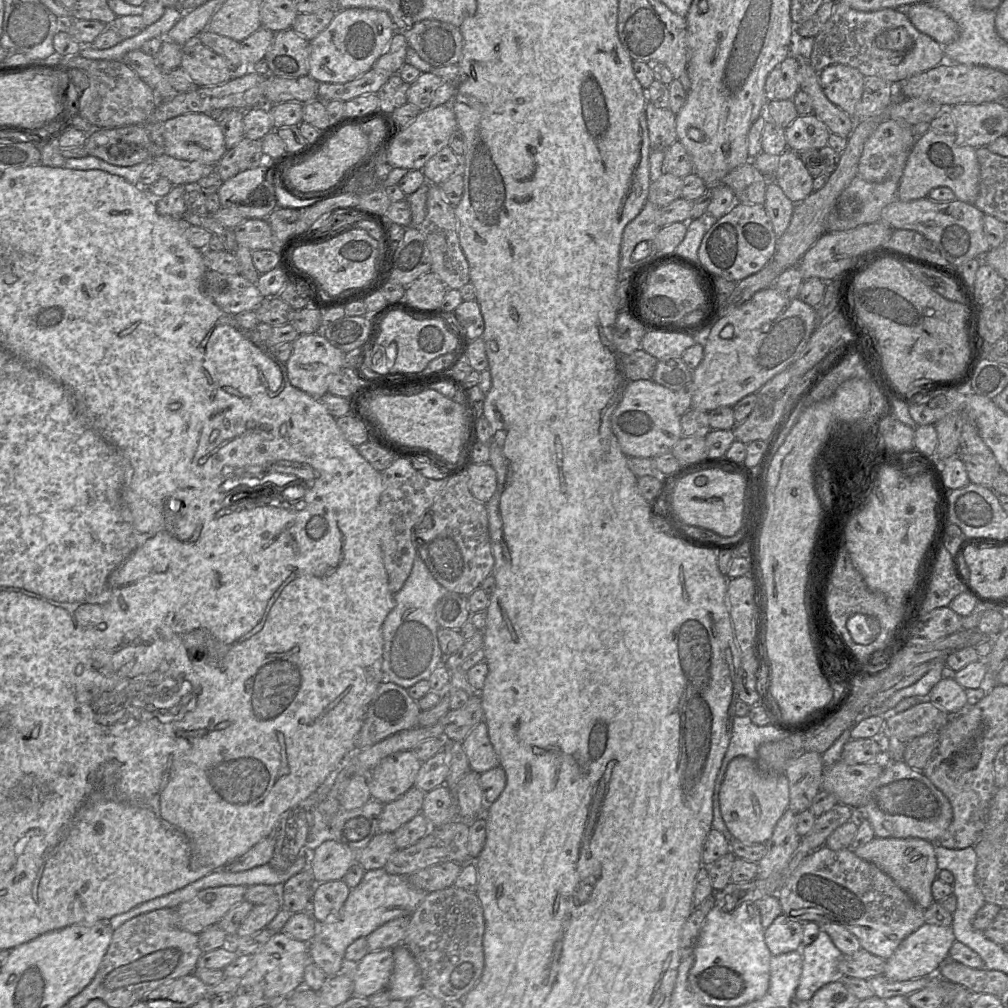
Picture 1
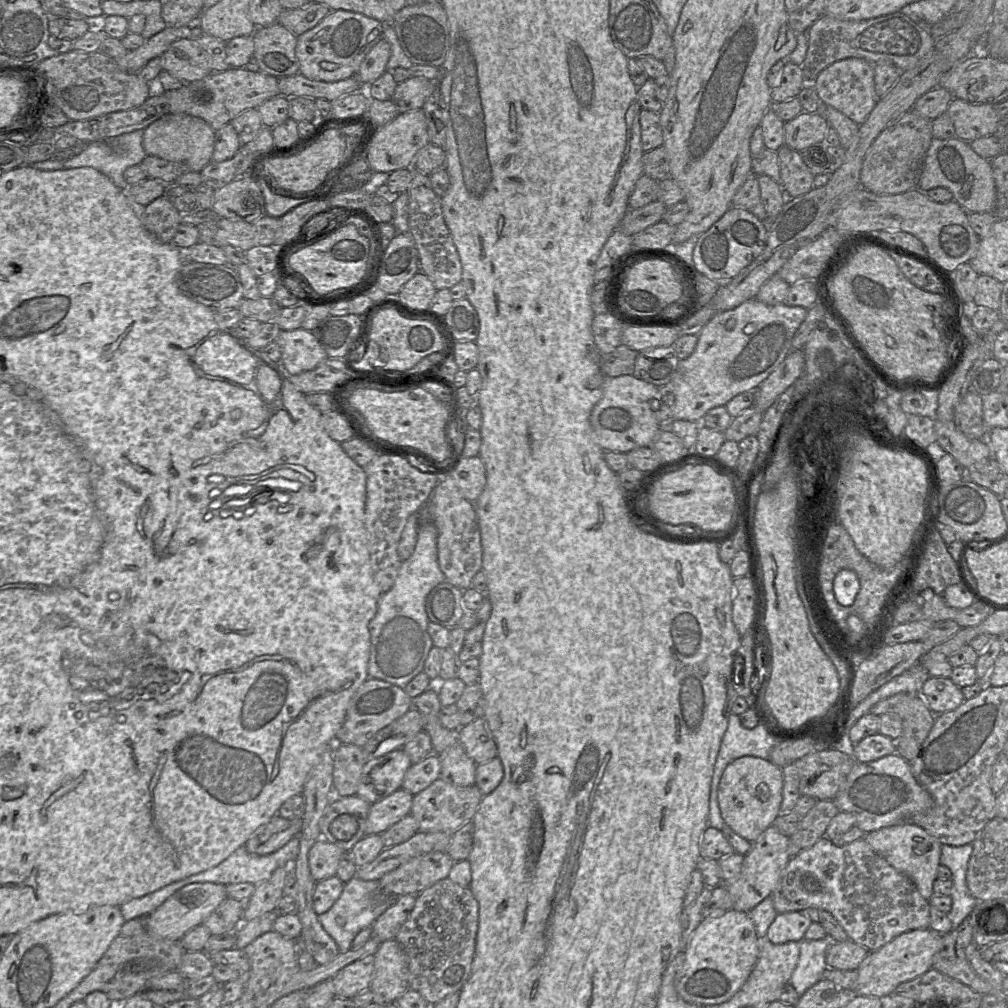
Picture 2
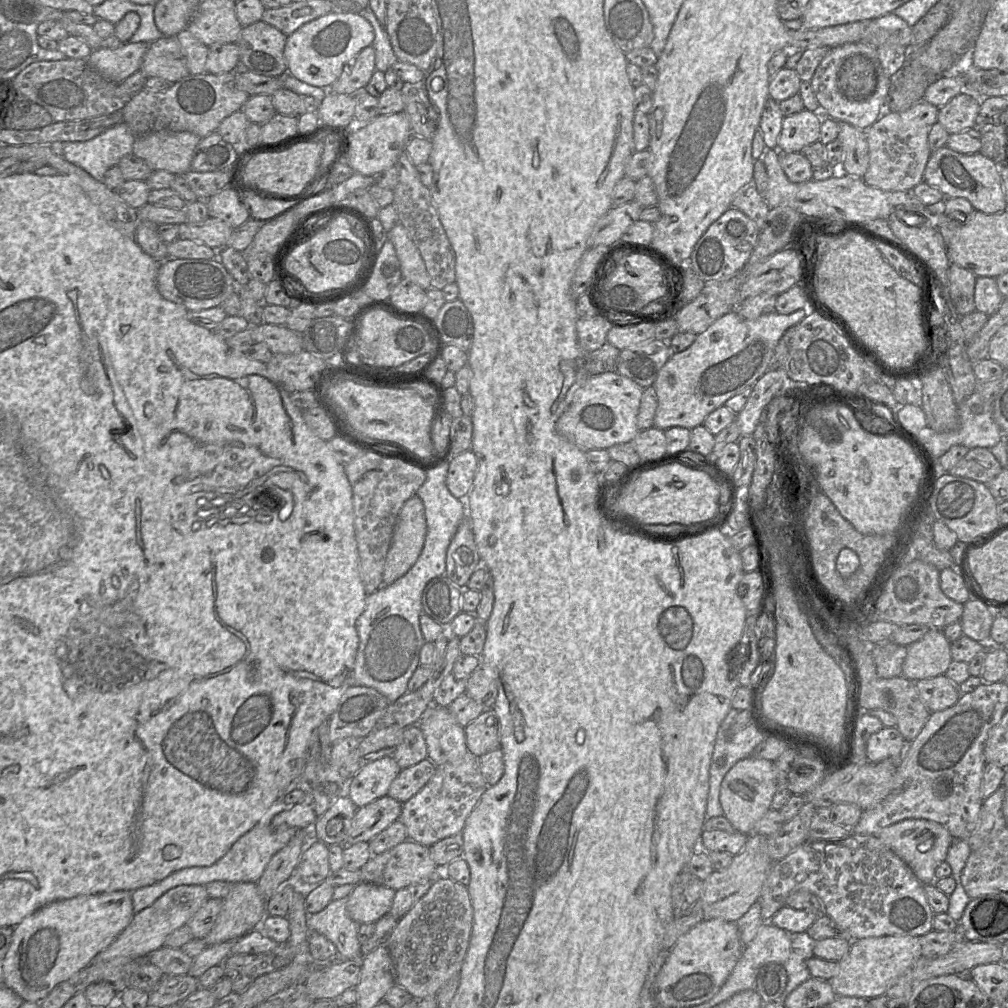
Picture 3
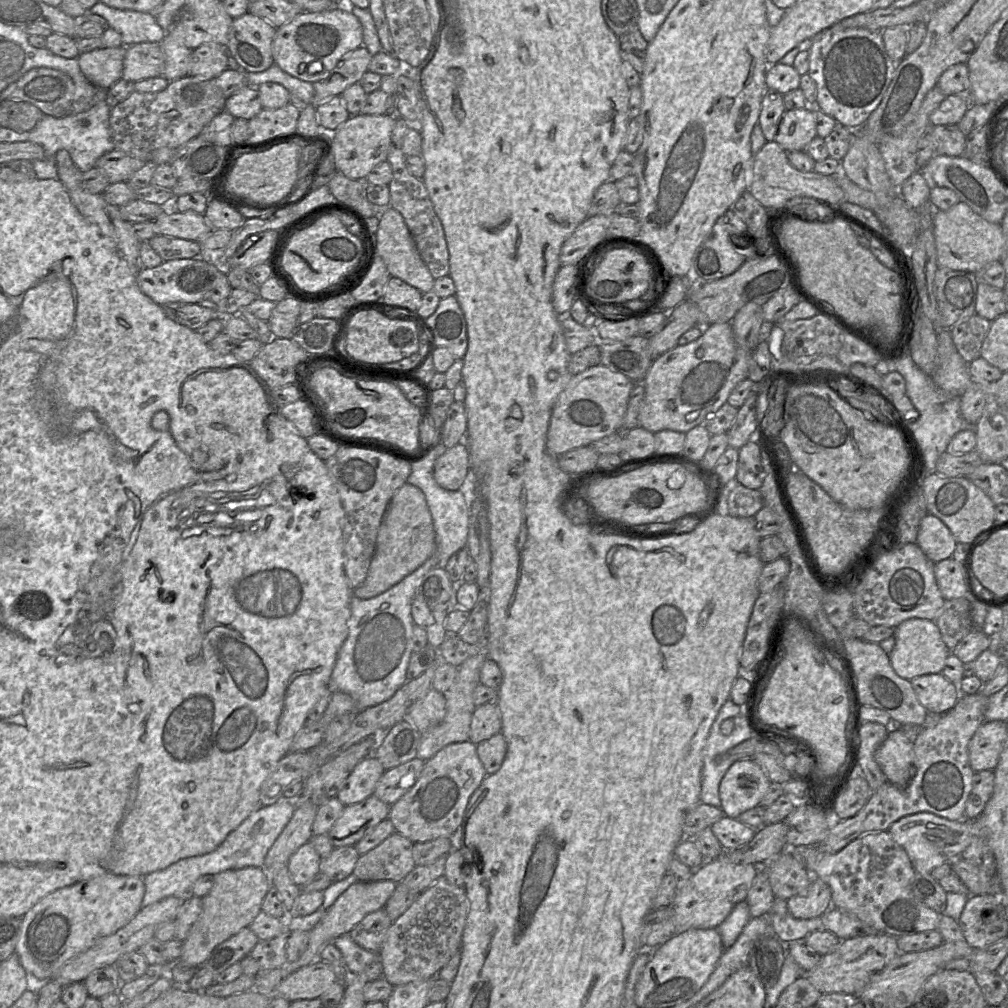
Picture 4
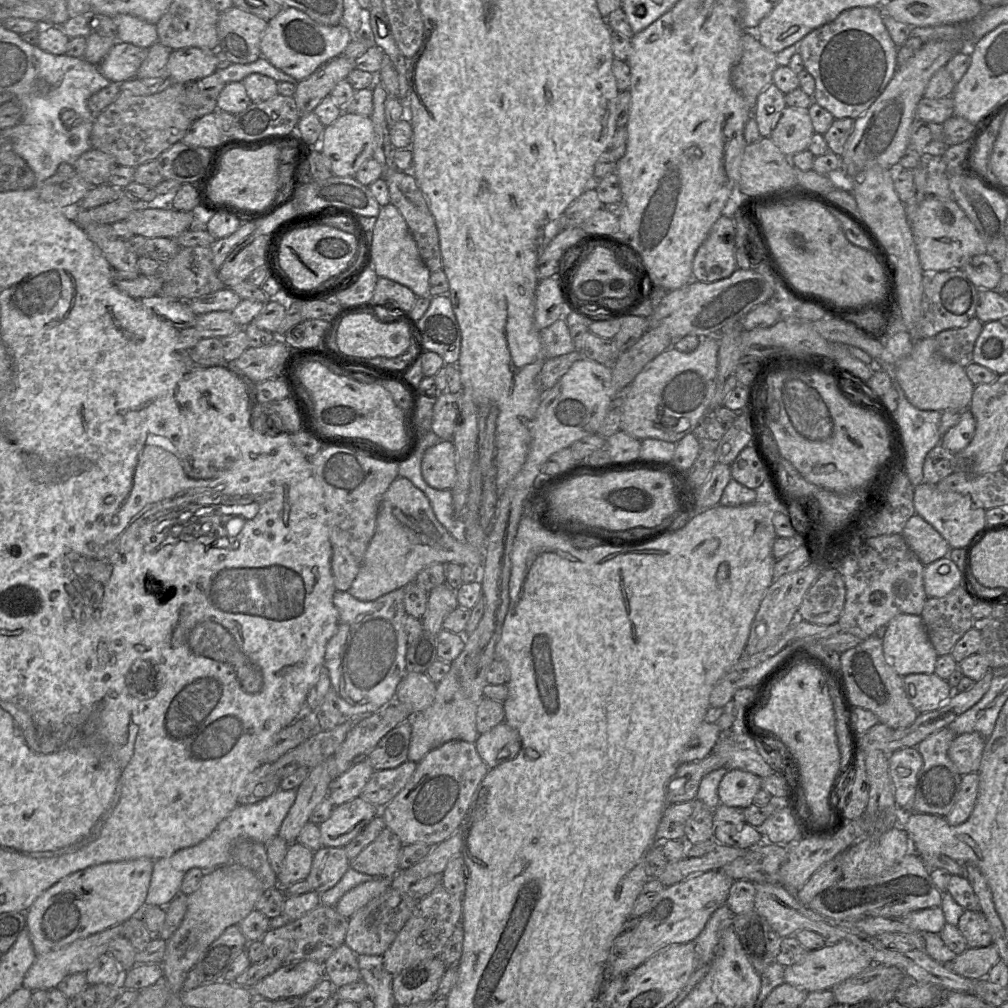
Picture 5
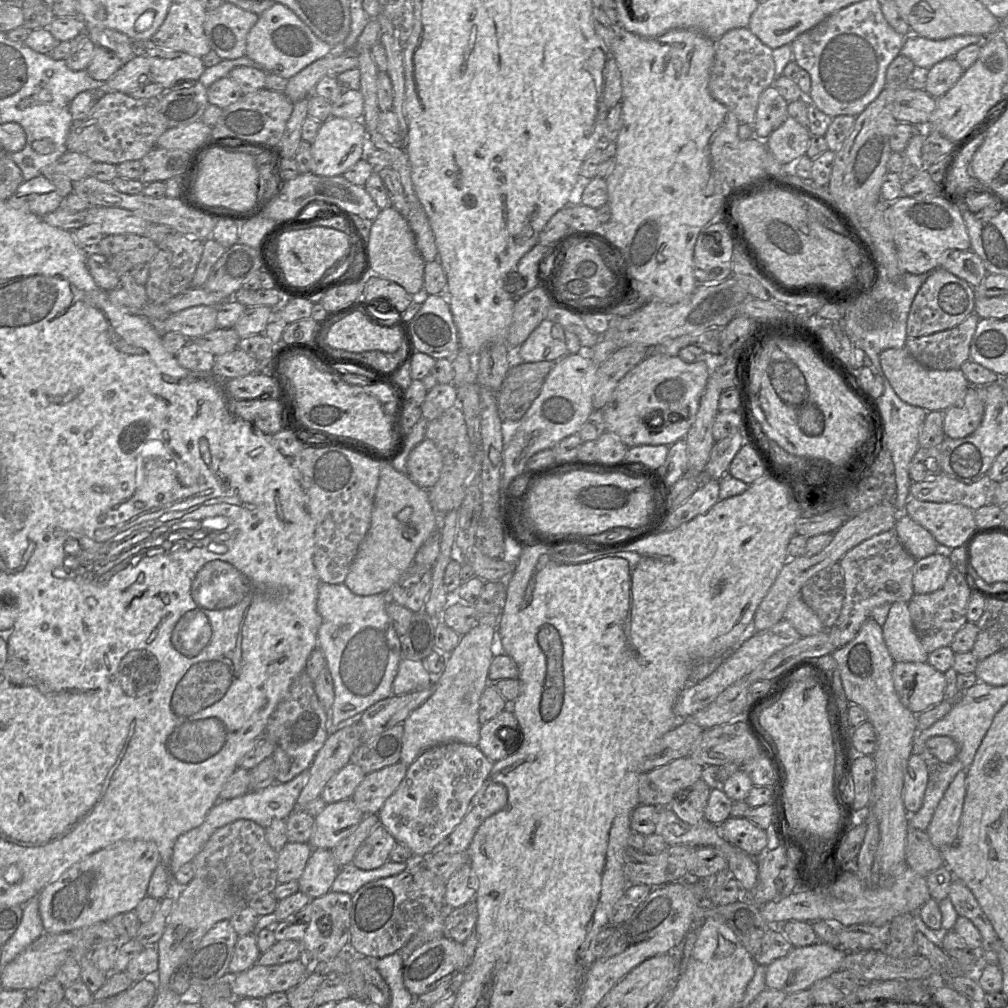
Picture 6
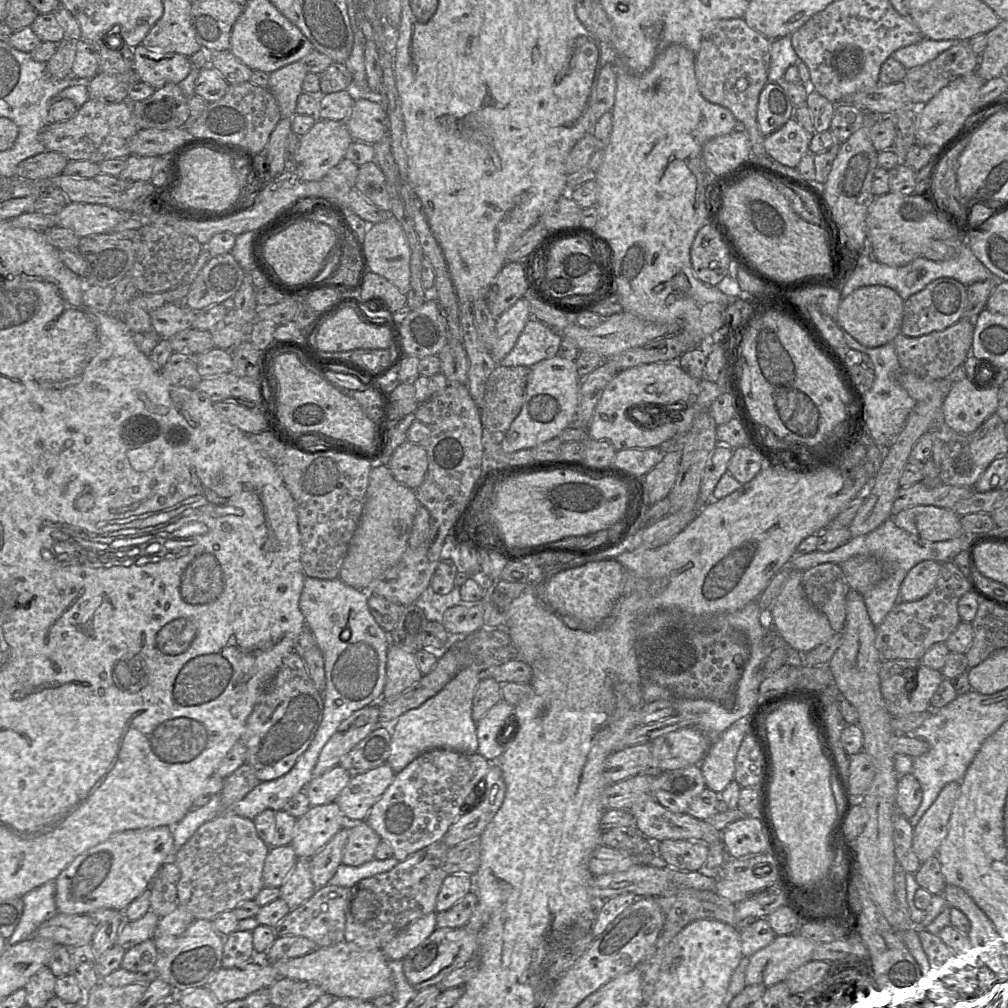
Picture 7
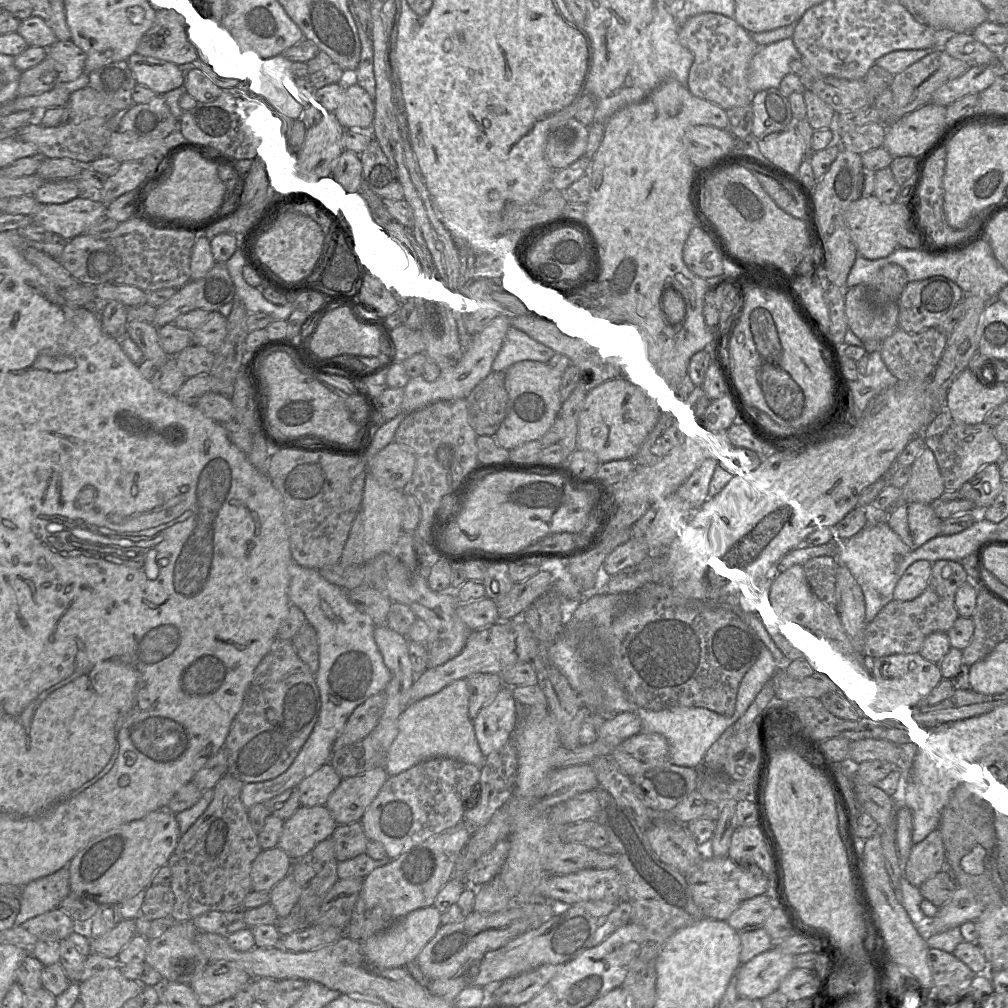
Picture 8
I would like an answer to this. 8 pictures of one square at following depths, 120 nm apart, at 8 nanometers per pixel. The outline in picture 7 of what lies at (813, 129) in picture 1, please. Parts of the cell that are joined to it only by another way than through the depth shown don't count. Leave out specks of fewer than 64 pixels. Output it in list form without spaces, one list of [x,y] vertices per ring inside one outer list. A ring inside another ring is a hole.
[[[790,118],[778,131],[765,137],[764,146],[767,154],[784,166],[796,168],[801,158],[809,152],[809,134],[794,118]]]

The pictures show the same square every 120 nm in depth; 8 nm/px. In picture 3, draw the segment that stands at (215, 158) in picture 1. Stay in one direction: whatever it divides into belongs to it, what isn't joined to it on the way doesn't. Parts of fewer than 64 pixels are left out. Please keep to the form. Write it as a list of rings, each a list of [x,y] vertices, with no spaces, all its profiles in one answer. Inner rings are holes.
[[[158,131],[136,137],[132,153],[144,160],[153,171],[163,170],[174,175],[186,174],[201,137],[190,132]]]

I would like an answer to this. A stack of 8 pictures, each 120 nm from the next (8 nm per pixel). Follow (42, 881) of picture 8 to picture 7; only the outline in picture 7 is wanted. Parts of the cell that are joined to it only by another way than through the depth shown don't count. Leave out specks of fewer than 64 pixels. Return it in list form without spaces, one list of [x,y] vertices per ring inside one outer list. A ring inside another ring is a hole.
[[[49,881],[22,897],[22,917],[7,945],[14,945],[32,937],[38,927],[58,913],[55,881]]]

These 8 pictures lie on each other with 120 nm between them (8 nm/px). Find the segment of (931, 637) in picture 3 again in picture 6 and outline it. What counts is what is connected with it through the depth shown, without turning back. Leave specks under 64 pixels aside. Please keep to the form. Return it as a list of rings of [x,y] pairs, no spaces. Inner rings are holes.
[[[908,603],[891,604],[882,626],[886,647],[894,662],[927,662],[928,653],[923,648],[913,626]]]

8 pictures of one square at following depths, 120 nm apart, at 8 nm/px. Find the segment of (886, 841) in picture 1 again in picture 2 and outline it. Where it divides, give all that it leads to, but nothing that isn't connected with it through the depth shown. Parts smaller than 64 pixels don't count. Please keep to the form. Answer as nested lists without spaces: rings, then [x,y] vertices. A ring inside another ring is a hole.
[[[903,822],[866,833],[865,840],[893,868],[910,878],[926,900],[931,899],[934,895],[933,884],[937,879],[942,846],[936,838],[912,822]]]

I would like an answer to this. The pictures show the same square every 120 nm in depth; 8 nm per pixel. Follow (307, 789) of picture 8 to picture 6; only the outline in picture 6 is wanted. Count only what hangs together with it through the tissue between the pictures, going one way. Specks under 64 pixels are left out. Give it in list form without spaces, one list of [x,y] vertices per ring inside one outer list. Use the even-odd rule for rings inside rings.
[[[348,762],[327,782],[320,798],[326,804],[350,799],[364,777],[365,773],[359,766]]]

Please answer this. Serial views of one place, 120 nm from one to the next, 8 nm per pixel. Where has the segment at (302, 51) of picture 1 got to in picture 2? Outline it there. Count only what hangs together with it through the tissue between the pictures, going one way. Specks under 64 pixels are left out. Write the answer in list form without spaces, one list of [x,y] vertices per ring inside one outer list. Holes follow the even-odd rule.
[[[275,22],[258,27],[253,33],[254,54],[260,71],[274,77],[287,77],[299,73],[295,48],[297,36]]]

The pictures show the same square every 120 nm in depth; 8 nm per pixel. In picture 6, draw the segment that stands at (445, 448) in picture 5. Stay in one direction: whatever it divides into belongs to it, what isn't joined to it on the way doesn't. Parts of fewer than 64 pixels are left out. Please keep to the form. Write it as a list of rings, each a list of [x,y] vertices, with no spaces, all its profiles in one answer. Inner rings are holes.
[[[425,438],[409,453],[406,475],[420,488],[429,489],[438,481],[442,467],[440,451],[433,441]]]

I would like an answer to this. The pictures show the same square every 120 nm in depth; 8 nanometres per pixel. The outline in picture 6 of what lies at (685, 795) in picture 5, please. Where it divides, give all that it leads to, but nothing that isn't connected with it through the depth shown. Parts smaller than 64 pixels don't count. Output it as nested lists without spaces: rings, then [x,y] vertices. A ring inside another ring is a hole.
[[[686,756],[642,773],[638,783],[640,804],[667,805],[678,792],[700,779],[702,770],[703,766]]]

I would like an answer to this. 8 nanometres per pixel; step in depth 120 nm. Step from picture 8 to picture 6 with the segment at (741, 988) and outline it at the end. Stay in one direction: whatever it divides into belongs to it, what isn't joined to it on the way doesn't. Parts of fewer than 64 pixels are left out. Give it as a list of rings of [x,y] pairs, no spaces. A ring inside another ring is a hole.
[[[823,943],[793,947],[786,956],[774,960],[766,967],[766,988],[783,992],[786,995],[809,990],[818,980],[841,970],[845,955],[843,950]]]

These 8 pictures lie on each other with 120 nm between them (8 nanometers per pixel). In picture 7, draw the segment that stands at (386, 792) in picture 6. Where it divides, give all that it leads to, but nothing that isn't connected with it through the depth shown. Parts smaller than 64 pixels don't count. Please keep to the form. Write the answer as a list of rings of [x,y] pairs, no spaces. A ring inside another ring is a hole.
[[[382,764],[351,777],[335,800],[347,824],[366,820],[370,809],[391,785],[395,775],[389,764]]]

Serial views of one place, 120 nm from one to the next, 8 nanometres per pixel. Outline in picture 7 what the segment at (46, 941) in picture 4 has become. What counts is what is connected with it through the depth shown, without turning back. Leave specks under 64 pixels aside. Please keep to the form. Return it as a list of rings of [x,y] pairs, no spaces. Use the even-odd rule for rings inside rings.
[[[173,827],[128,830],[114,834],[88,849],[56,878],[56,906],[59,913],[86,915],[96,910],[124,911],[151,884],[161,867],[175,853]]]

